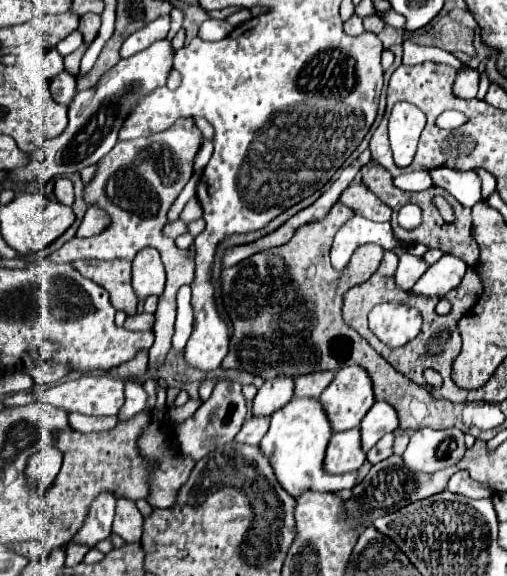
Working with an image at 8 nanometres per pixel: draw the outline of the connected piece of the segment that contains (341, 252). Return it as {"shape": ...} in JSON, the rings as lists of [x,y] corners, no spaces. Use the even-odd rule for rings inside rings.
{"shape":[[[352,216],[336,232],[332,252],[330,252],[332,266],[342,270],[348,264],[354,250],[358,246],[370,244],[370,242],[380,244],[384,250],[392,250],[398,256],[402,256],[406,252],[406,246],[400,240],[396,240],[390,222],[373,222],[366,218],[360,218],[360,216]]]}

